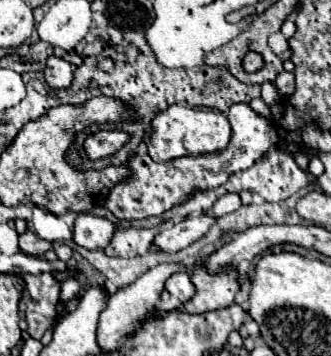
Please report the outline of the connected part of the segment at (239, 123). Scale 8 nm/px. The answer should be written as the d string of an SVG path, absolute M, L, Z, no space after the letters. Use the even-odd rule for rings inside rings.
M237 103L235 107L231 107L227 119L231 123L231 141L219 153L183 155L179 159L171 159L165 163L155 163L149 155L137 153L131 159L133 175L129 175L125 181L113 187L113 197L109 193L105 207L117 219L129 219L129 221L161 215L175 203L183 203L183 199L189 199L193 189L215 189L223 185L231 173L251 167L251 163L263 157L271 147L279 145L279 135L275 125L265 117L261 117L259 113L255 113L247 103Z

